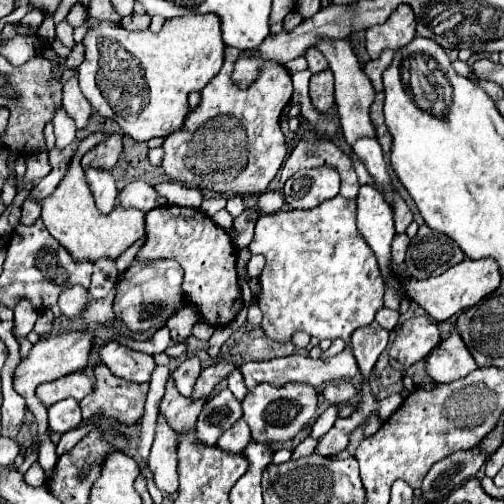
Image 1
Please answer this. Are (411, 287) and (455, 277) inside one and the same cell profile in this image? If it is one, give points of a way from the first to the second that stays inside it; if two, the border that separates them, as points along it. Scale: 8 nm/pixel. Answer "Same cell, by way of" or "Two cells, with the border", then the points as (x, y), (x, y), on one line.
Same cell, by way of (434, 284)

